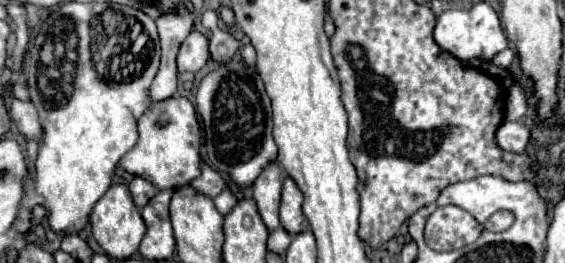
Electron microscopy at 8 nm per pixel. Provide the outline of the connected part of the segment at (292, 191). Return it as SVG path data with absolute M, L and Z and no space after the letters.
M286 177L282 187L282 203L280 203L280 223L294 237L302 231L308 231L308 219L302 213L302 193L298 185Z

